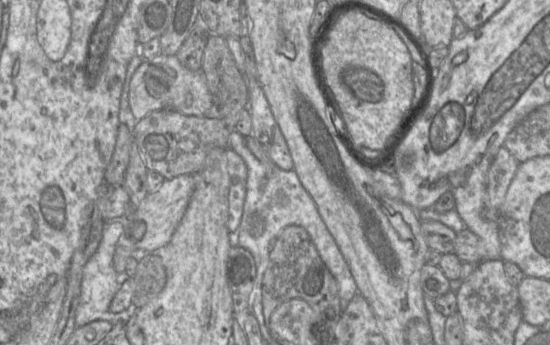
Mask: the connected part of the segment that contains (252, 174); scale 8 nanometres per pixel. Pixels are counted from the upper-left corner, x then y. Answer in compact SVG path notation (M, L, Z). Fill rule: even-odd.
M231 130L228 147L242 157L247 167L247 191L243 214L235 232L237 232L238 246L248 250L254 257L257 266L256 280L262 279L268 267L271 241L276 239L285 227L301 226L310 235L322 261L337 282L340 308L343 311L358 294L356 283L333 236L323 222L314 200L302 186L296 172L285 171L279 167L267 170L247 147L245 137L235 130Z

